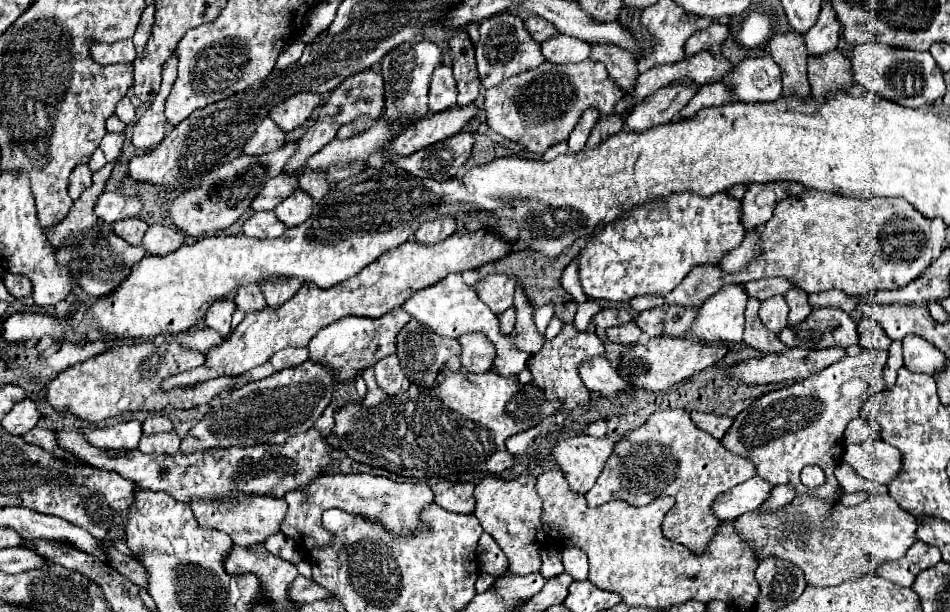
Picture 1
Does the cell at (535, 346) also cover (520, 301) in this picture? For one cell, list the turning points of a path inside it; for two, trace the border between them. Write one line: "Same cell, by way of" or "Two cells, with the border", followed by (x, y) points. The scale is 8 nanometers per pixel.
Same cell, by way of (524, 324)

